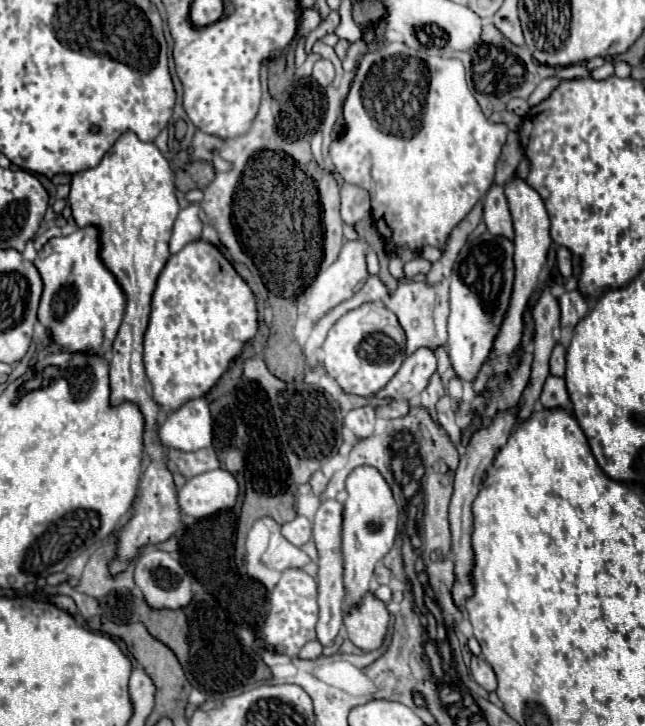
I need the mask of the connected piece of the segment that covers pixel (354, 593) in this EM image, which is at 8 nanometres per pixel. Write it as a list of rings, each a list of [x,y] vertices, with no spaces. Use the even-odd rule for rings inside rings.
[[[373,466],[355,468],[347,480],[347,500],[343,502],[343,524],[341,524],[341,544],[343,544],[343,614],[355,608],[363,596],[371,590],[371,578],[375,564],[393,548],[397,536],[399,508],[391,494],[389,484],[381,472]]]

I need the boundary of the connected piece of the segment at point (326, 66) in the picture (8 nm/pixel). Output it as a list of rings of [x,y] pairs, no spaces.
[[[319,60],[315,62],[313,66],[313,78],[321,84],[321,86],[327,86],[333,82],[333,76],[335,76],[335,70],[333,70],[333,64],[329,60]]]

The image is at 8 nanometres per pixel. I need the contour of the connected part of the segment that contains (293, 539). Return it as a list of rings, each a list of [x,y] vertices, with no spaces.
[[[297,516],[295,520],[285,522],[281,526],[281,534],[295,546],[303,546],[311,538],[311,532],[313,532],[313,526],[305,516]]]

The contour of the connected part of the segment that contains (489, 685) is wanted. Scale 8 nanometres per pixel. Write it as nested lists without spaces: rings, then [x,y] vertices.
[[[473,656],[471,658],[471,674],[473,674],[475,682],[481,684],[487,692],[493,692],[497,688],[495,672],[493,672],[493,668],[481,656]]]

